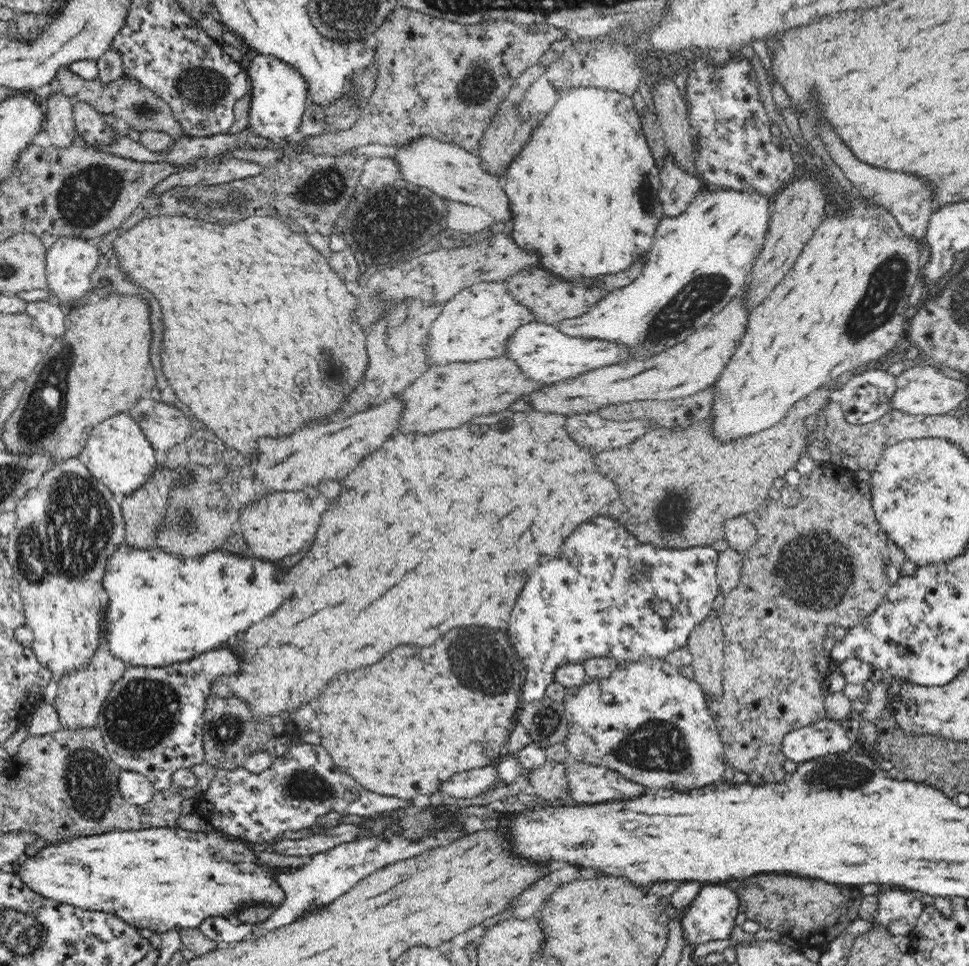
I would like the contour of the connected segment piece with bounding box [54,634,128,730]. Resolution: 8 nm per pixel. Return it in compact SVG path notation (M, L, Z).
M101 634L98 648L87 667L56 679L59 689L57 690L54 705L62 728L78 730L96 727L103 702L110 694L112 687L118 682L118 679L122 678L122 674L127 667L127 664L110 652L104 634Z

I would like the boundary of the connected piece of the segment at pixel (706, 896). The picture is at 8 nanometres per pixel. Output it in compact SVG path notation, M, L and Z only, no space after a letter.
M728 883L710 885L704 884L697 897L686 909L686 914L681 921L684 945L698 947L715 940L725 940L731 936L735 928L735 918L738 914L738 895L728 887Z

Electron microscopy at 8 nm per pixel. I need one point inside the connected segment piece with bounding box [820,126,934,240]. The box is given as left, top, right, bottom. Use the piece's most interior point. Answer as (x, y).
(910, 200)

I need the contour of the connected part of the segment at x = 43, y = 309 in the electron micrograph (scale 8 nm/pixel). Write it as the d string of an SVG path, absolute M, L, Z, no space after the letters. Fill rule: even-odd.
M38 300L27 303L26 309L45 336L62 338L68 325L68 313L64 307L51 301Z

